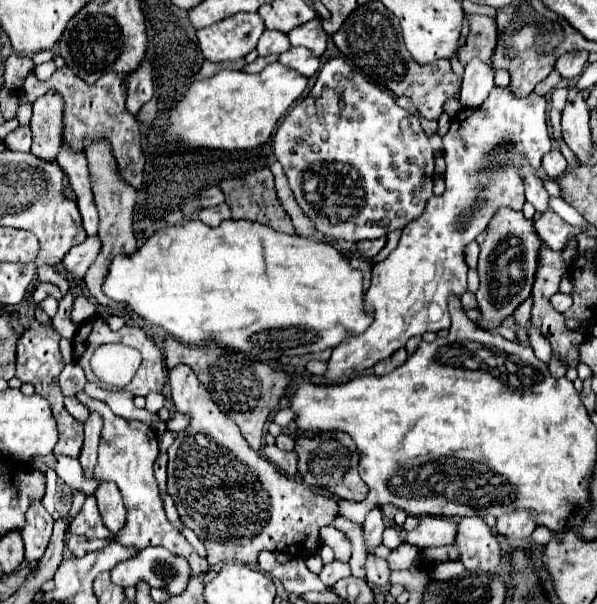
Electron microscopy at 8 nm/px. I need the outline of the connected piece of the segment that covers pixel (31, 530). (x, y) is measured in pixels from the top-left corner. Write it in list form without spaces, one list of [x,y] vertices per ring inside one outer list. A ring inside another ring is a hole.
[[[35,502],[29,506],[27,524],[21,530],[21,536],[25,542],[25,560],[29,564],[37,562],[43,556],[43,552],[49,544],[51,532],[53,532],[53,524],[55,524],[53,516],[45,510],[45,506],[41,502]]]

